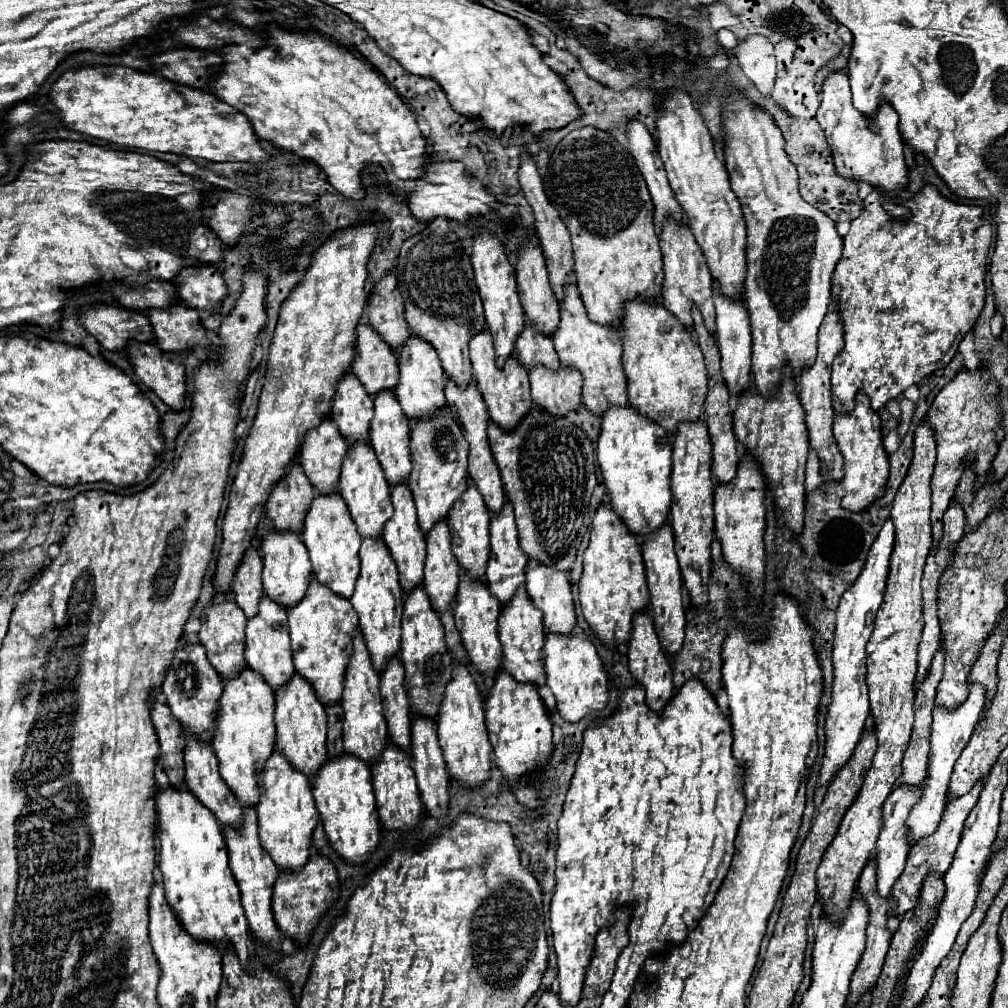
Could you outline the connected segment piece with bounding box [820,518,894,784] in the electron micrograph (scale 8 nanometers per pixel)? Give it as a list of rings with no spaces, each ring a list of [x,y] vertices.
[[[886,518],[882,530],[874,544],[870,546],[866,564],[856,578],[856,582],[842,594],[838,606],[838,624],[834,632],[834,650],[832,650],[832,664],[834,664],[834,682],[832,682],[832,702],[828,706],[826,718],[826,756],[820,770],[820,784],[826,784],[834,778],[834,774],[842,768],[842,764],[852,756],[854,746],[858,744],[866,718],[870,716],[868,704],[868,684],[866,684],[866,642],[874,628],[876,610],[882,604],[886,578],[888,578],[888,560],[894,546],[894,522]]]

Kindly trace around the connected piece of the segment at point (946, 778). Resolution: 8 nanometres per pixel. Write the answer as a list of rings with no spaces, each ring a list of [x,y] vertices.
[[[970,684],[968,688],[968,698],[958,704],[956,708],[946,708],[936,704],[934,706],[934,724],[932,724],[932,738],[930,738],[930,758],[928,758],[928,780],[926,780],[926,790],[922,794],[922,800],[914,806],[914,810],[910,812],[906,824],[910,828],[910,842],[928,836],[936,830],[944,804],[946,804],[946,796],[948,796],[948,784],[950,784],[950,774],[954,768],[954,762],[958,760],[962,748],[966,746],[976,722],[980,720],[980,714],[984,710],[986,704],[986,696],[984,696],[984,688],[982,684]]]

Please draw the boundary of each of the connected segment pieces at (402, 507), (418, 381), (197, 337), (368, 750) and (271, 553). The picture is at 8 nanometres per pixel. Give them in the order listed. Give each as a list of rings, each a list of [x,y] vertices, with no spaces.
[[[398,482],[394,486],[390,486],[390,496],[392,496],[392,506],[394,506],[394,514],[392,518],[384,524],[384,532],[382,538],[398,566],[400,572],[400,584],[402,590],[410,590],[414,586],[418,586],[422,582],[422,570],[424,570],[424,558],[426,558],[426,542],[424,542],[424,532],[418,526],[416,520],[416,506],[412,500],[412,492],[408,490],[408,486],[404,482]]]
[[[410,336],[404,346],[398,350],[398,370],[400,370],[400,380],[396,384],[396,398],[404,410],[404,414],[408,418],[418,418],[418,416],[426,416],[426,414],[434,414],[434,408],[440,408],[446,404],[444,398],[444,384],[446,384],[446,370],[442,368],[438,354],[434,352],[434,348],[430,348],[430,344],[426,344],[426,340],[418,340],[418,336]]]
[[[180,300],[164,310],[148,310],[148,318],[152,324],[154,344],[164,352],[182,352],[194,348],[196,344],[208,346],[206,332],[200,326],[198,310],[186,306]]]
[[[360,630],[352,636],[352,654],[348,660],[346,676],[344,676],[344,692],[342,692],[342,708],[344,708],[344,750],[352,752],[354,756],[362,756],[364,762],[376,760],[382,748],[386,746],[386,720],[382,714],[382,700],[378,690],[378,672],[372,666],[370,652],[366,648],[364,636]]]
[[[270,528],[264,536],[262,536],[262,562],[264,562],[264,570],[262,570],[262,582],[264,582],[264,592],[268,598],[272,598],[274,602],[282,604],[282,606],[294,606],[302,600],[306,586],[310,582],[312,576],[312,566],[308,560],[308,552],[306,546],[300,540],[298,532],[292,530],[276,530]]]

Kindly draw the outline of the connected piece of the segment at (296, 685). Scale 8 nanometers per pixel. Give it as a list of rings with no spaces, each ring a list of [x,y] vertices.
[[[298,672],[274,692],[276,696],[276,748],[290,760],[292,766],[306,776],[314,776],[318,766],[326,760],[326,712],[320,700],[316,700],[314,688]]]

